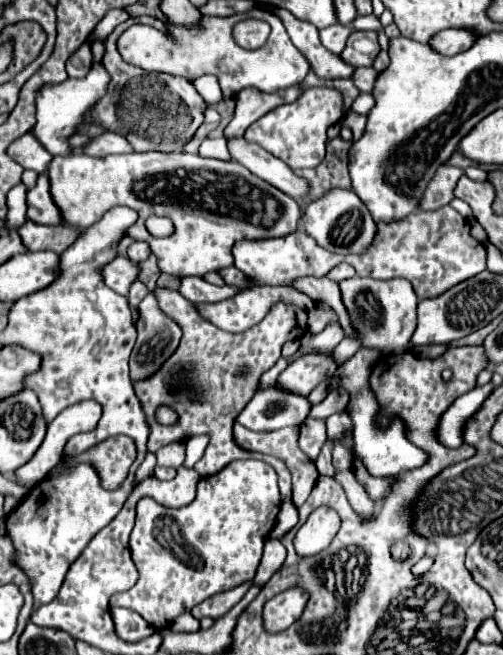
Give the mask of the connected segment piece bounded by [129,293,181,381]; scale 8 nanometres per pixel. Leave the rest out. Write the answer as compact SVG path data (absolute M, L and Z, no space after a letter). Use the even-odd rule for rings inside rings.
M149 293L141 303L139 303L139 317L137 317L137 343L131 353L131 377L133 381L143 381L149 379L155 371L161 369L161 365L175 353L177 345L181 339L181 329L177 323L173 323L169 317L163 315L163 311L157 307L157 301L153 293Z

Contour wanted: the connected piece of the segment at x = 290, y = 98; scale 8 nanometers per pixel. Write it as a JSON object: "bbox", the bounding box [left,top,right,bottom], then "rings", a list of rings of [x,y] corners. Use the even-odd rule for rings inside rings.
{"bbox":[225,87,301,139],"rings":[[[253,87],[243,89],[237,95],[237,107],[235,107],[235,117],[231,123],[225,127],[225,139],[239,139],[245,135],[247,127],[261,119],[265,113],[271,109],[283,105],[283,103],[293,103],[301,95],[301,87],[297,89],[283,89],[281,93],[265,93],[257,91]]]}

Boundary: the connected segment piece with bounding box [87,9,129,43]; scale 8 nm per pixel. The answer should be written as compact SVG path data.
M111 9L105 13L105 17L95 25L93 33L89 35L89 43L95 43L95 41L103 41L119 23L123 23L125 19L129 19L129 15L125 13L125 9Z

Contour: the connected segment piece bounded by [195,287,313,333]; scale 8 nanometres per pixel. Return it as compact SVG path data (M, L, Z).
M255 287L255 289L247 289L243 293L237 293L229 299L217 301L217 303L195 303L195 309L199 311L201 317L205 317L213 325L221 327L223 331L243 333L245 329L251 329L253 325L257 325L261 321L261 317L265 317L269 313L269 309L279 301L289 303L289 305L297 305L301 309L313 307L313 301L309 299L309 295L305 295L303 291L299 291L295 287Z

